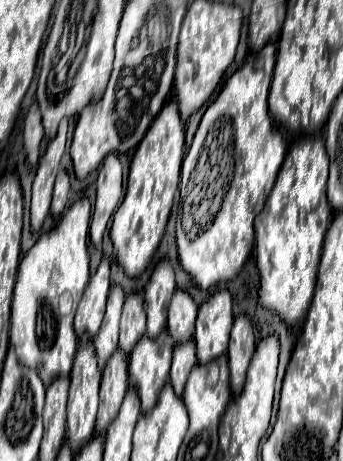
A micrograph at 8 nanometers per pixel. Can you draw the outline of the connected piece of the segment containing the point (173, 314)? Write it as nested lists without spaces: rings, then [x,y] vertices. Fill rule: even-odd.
[[[177,289],[169,303],[169,315],[167,315],[167,329],[175,343],[189,341],[195,329],[195,317],[197,317],[197,303],[185,289]]]

